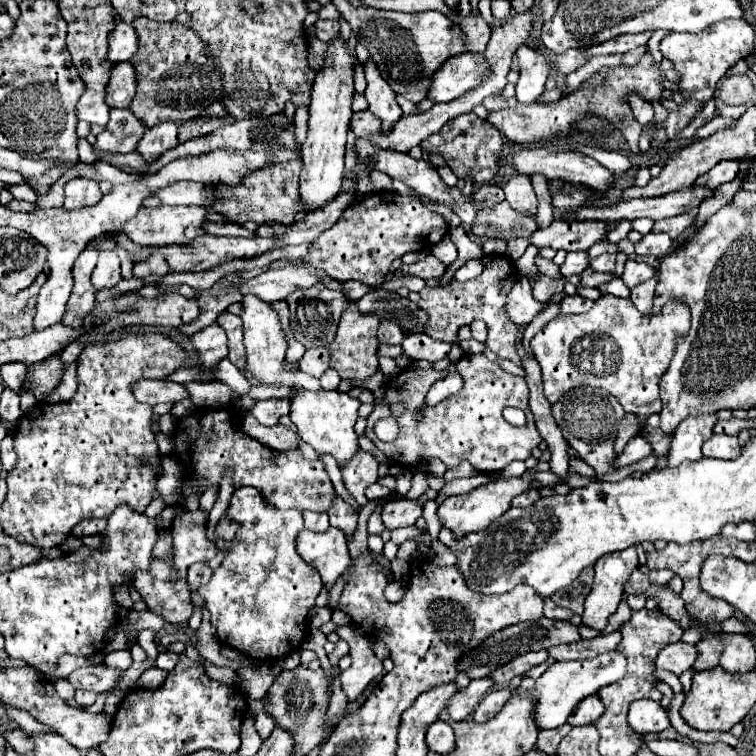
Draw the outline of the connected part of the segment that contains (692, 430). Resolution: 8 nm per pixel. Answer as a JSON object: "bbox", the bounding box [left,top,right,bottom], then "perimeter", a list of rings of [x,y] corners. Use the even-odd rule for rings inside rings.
{"bbox":[668,413,718,467],"perimeter":[[[710,413],[708,417],[688,417],[688,421],[682,421],[672,437],[668,467],[678,467],[684,461],[698,461],[702,457],[704,437],[712,435],[716,421],[718,413]]]}

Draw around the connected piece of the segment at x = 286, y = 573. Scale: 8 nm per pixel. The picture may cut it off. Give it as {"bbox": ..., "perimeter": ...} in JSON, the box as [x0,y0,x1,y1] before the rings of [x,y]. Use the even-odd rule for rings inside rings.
{"bbox":[198,487,322,659],"perimeter":[[[242,487],[234,491],[226,515],[240,523],[240,529],[236,531],[234,541],[216,539],[216,547],[224,549],[226,557],[214,571],[214,577],[202,585],[198,593],[206,599],[210,623],[216,627],[218,639],[224,643],[224,647],[232,647],[244,655],[250,655],[252,659],[282,659],[302,647],[302,641],[308,635],[308,609],[314,607],[314,601],[322,591],[322,579],[316,569],[302,561],[302,557],[296,553],[296,537],[300,529],[304,529],[302,513],[296,509],[280,511],[268,505],[256,489]]]}

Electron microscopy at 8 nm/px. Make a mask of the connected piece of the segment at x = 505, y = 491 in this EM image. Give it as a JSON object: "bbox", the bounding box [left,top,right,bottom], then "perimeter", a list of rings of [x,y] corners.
{"bbox":[438,471,560,539],"perimeter":[[[526,471],[522,477],[512,477],[512,479],[500,479],[500,477],[498,477],[498,479],[492,479],[488,485],[476,487],[476,489],[470,491],[470,493],[446,497],[446,501],[438,507],[438,517],[440,517],[442,527],[450,529],[456,539],[462,539],[462,537],[466,537],[466,535],[472,533],[472,531],[486,529],[494,519],[498,519],[500,515],[504,515],[504,513],[510,509],[510,501],[512,501],[516,495],[520,495],[522,491],[526,491],[526,489],[530,487],[530,481],[532,481],[532,479],[538,479],[538,481],[542,483],[542,487],[552,487],[552,485],[558,485],[558,483],[560,483],[560,477],[554,475],[552,471],[546,471],[546,473]]]}

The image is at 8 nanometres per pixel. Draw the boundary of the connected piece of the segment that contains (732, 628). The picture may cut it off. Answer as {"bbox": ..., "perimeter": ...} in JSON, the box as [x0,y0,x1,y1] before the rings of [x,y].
{"bbox":[722,619,750,633],"perimeter":[[[726,619],[724,623],[722,623],[722,631],[724,633],[750,633],[748,629],[746,629],[746,625],[742,623],[742,621],[738,621],[738,619]]]}

